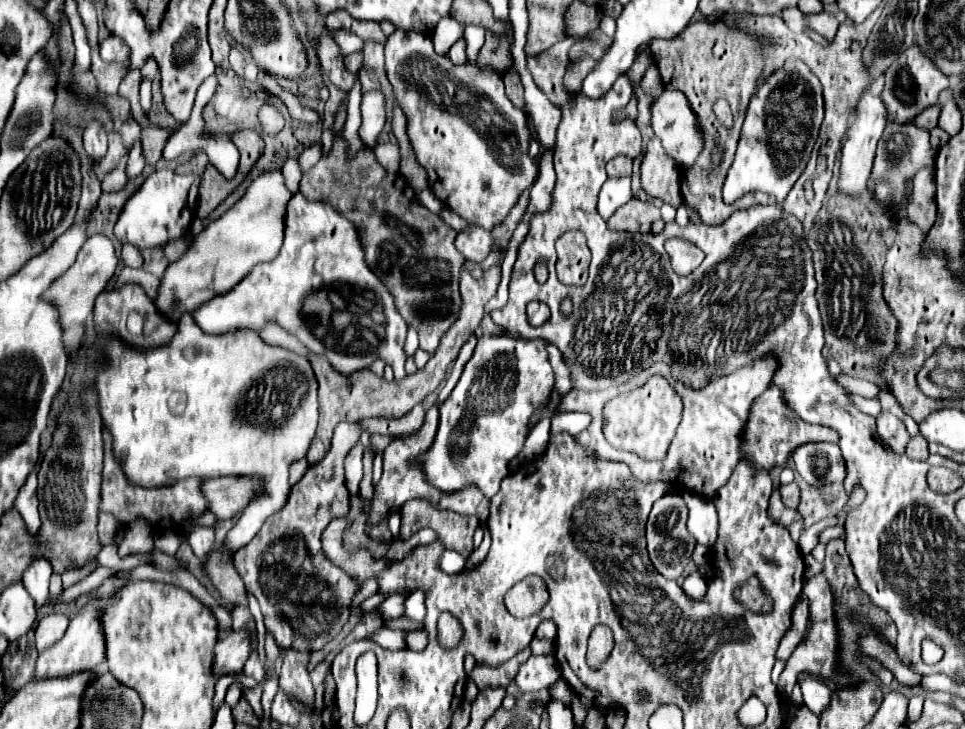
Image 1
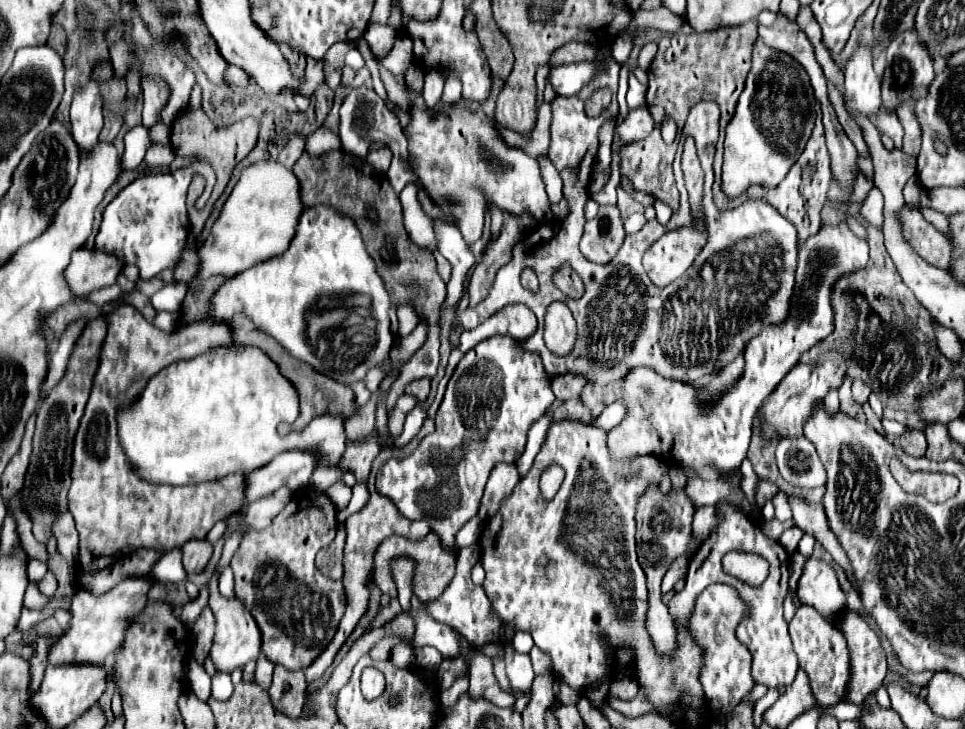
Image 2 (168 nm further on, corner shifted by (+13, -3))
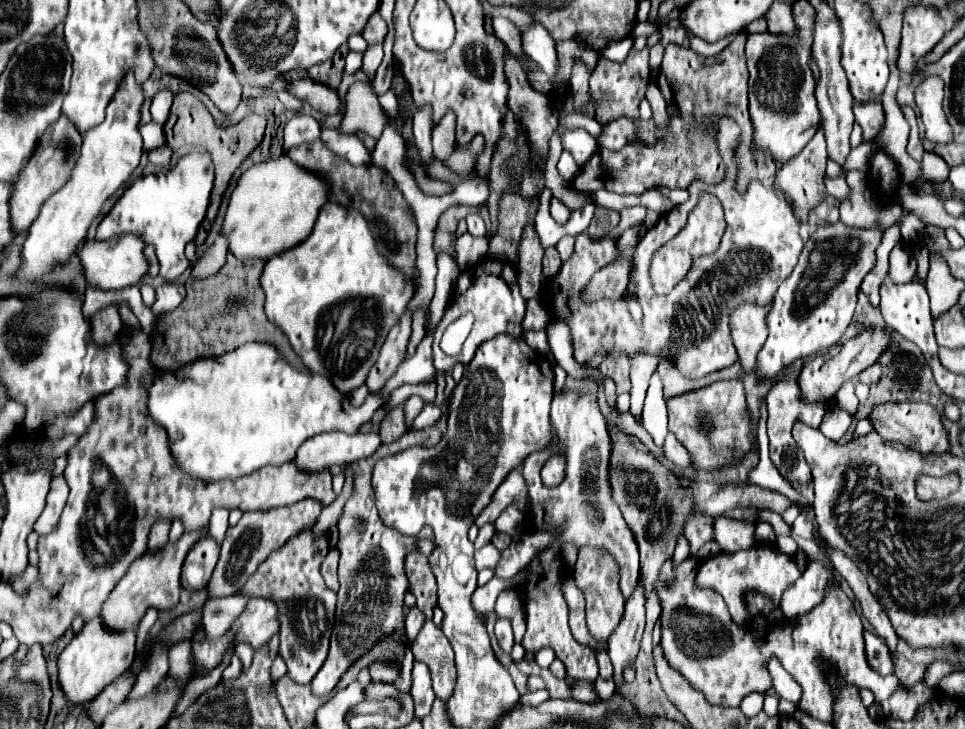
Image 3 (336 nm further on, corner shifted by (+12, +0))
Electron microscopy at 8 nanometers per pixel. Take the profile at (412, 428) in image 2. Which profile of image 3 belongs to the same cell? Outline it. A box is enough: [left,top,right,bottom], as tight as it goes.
[412,404,442,430]

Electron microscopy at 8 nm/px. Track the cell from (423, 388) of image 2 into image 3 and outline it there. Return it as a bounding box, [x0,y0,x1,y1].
[404,396,424,428]

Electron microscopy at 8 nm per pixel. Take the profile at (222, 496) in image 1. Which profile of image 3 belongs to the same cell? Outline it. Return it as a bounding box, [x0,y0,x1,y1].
[294,432,380,472]

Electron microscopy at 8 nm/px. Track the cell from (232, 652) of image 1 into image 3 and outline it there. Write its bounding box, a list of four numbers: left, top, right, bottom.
[228,598,278,650]

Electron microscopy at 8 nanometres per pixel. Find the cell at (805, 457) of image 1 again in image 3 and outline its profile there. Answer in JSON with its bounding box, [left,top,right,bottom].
[766,360,828,480]

